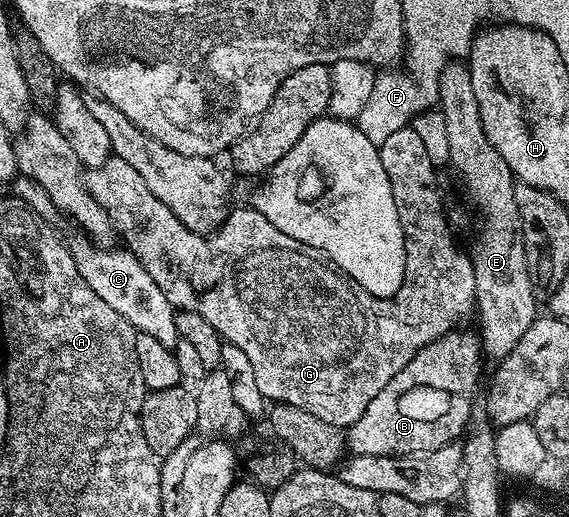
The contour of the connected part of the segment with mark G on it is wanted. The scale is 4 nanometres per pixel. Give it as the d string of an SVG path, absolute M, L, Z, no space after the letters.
M409 126L390 134L378 147L386 178L390 178L406 246L404 281L398 294L388 300L380 300L353 284L343 272L325 262L315 248L290 238L290 234L282 234L255 206L233 207L218 231L208 235L182 226L182 222L150 194L134 166L122 162L122 158L112 156L102 166L91 169L86 183L94 202L106 210L115 235L124 239L123 247L142 262L146 274L154 278L158 290L166 294L173 308L204 316L225 341L246 352L265 401L298 406L298 410L306 410L314 414L314 418L322 418L322 422L347 430L362 418L366 406L374 402L377 394L418 350L453 331L459 320L473 315L476 303L472 262L452 241L452 232L436 193L437 169L430 162L430 154L426 154L422 138Z

